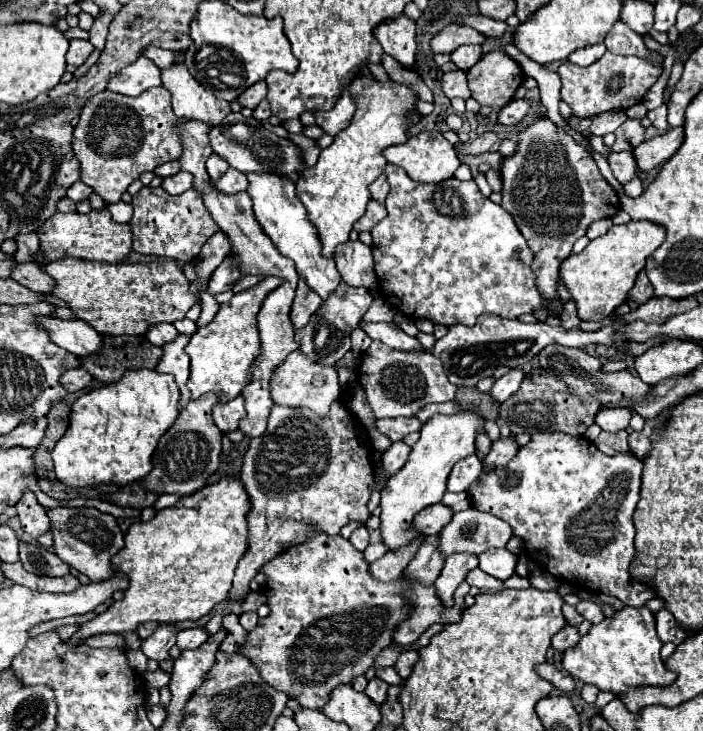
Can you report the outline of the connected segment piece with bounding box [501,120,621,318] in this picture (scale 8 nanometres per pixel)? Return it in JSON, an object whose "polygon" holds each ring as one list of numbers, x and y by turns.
{"polygon":[[537,120,519,134,517,154,503,160,501,178,501,206,513,216,533,252,531,270,537,276,537,290,547,304,547,314,559,318,563,314,557,294,559,264,571,254,575,240,587,232,591,222,611,218,621,210,619,196,599,172,593,156,551,120]]}

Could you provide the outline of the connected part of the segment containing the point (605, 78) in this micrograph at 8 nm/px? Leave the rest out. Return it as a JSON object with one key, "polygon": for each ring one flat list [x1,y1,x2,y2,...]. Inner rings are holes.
{"polygon":[[605,52,601,60,597,60,595,64,591,64,587,68,565,62,557,70,557,74,563,82,561,100,565,100,571,106,573,114,581,116,581,118,597,116,601,112,609,112,609,110,623,110,633,104,639,104,645,98,647,90,661,76,661,70,663,70,663,64,653,64,647,58,619,56,619,54,611,54,611,52]]}

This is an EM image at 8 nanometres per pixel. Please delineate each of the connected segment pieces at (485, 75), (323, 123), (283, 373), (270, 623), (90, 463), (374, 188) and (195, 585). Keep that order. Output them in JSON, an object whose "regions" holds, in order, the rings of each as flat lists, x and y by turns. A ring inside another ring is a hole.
{"regions":[[[493,50,467,72,467,78,471,96,481,106,501,110,507,106,507,102,513,100,525,74,515,60,507,58,507,54]],[[345,88,341,98,337,100,337,104,331,110,315,114,317,126,321,126,327,134,335,136,335,134,339,134,343,130,343,126,347,126,351,122,353,112,355,112,355,102,353,102,349,90]],[[299,350,291,352,289,358,273,370,271,380,269,380,269,390,271,390,271,400,273,404,279,406,289,406,289,408,309,408,317,416,327,416,329,406,339,398,341,386,337,382,337,372,333,366,321,366,317,362,311,362,305,354]],[[315,530,307,542,283,550,279,558,261,568,267,578,265,596,271,614,261,618,255,630,247,632,247,638,243,646,237,646,237,652,247,656,259,670,261,678,275,690,285,692,303,708,319,710,329,700,329,692,335,686,351,684,355,676,365,674,367,668,373,666,383,648,391,646,391,630,395,630,395,626,403,622,403,614,407,614,407,606,403,606,403,590,407,590,407,582,433,584,443,568,443,562,445,560,437,550,437,536,427,536,417,556,395,582,375,582,375,578,371,578,367,560,351,546,349,540,345,540,341,534,329,536]],[[131,370,119,382,85,392,71,406,69,428,53,448,57,478,73,488,127,484,151,472,151,454,179,414,179,388,171,374]],[[383,174,369,186,369,190,371,190,371,196,373,196,375,202,385,204,385,196,389,194,389,184,387,184,387,180,385,180]],[[221,478,215,484,201,488,195,494,183,496,175,506,163,508,149,522,139,522,129,528,125,534,125,546,111,560,113,570,127,576,129,586,123,592,121,600,115,600,103,614,79,626,77,634,65,644,71,648,81,646,87,638,107,632,135,632,143,622,159,622,171,624,179,620,199,620,209,614,211,608,223,602,231,590,231,580,239,558,247,550,247,520,245,514,249,510,247,492,237,478]]]}

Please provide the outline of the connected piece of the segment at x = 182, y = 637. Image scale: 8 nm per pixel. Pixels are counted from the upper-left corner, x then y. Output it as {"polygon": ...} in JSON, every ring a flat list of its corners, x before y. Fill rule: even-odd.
{"polygon":[[195,626,195,628,187,628,187,630,181,630,177,634,177,646,181,650,191,650,191,648,199,648,205,640,209,638,207,630]]}

